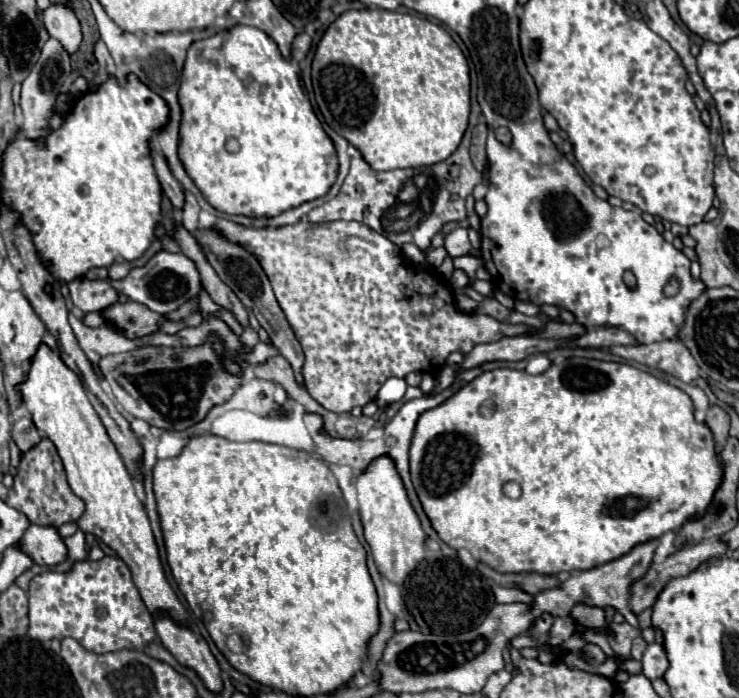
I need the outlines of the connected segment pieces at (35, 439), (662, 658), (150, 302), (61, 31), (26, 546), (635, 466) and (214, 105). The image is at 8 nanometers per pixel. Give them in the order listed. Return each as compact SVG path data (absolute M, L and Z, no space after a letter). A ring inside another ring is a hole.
M20 418L20 420L14 422L14 426L12 426L12 438L14 438L14 442L18 444L18 448L22 452L28 452L30 448L34 448L42 440L38 428L32 424L30 418Z
M648 644L644 656L642 656L642 674L650 680L662 678L664 672L668 670L668 658L662 648L662 644Z
M166 250L154 254L142 268L132 268L126 278L122 280L108 278L108 282L118 294L124 294L130 300L136 300L138 304L144 304L158 314L174 312L180 304L184 304L186 300L194 298L200 292L200 276L196 272L194 262L184 254L172 254Z
M56 4L44 10L44 24L46 30L52 38L60 40L62 48L68 54L74 54L82 42L82 32L80 32L80 22L74 16L74 12L64 6L64 4Z
M36 524L26 530L24 538L20 540L20 548L40 566L56 566L68 556L58 528L40 528Z
M568 358L562 364L552 364L546 372L538 376L530 376L522 370L512 368L496 368L482 372L478 378L462 386L440 406L422 412L410 444L410 476L432 528L450 548L466 548L478 562L484 562L498 572L560 574L572 570L590 570L594 566L624 556L636 544L648 542L650 538L660 538L668 530L680 530L686 520L704 514L710 506L712 496L722 480L722 466L718 454L714 452L710 430L694 420L692 402L682 390L630 364ZM510 480L522 486L522 496L516 500L506 498L502 492L502 486Z
M236 24L212 38L194 42L184 62L180 108L180 160L184 160L188 176L192 176L204 198L224 214L272 218L284 210L322 198L336 180L338 156L312 110L300 66L284 60L276 42L260 28ZM228 138L240 142L238 152L226 152L224 144Z

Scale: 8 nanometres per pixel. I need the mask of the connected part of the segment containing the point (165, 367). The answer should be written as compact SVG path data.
M216 336L196 348L148 346L124 354L110 354L98 362L98 370L126 412L146 420L150 426L180 432L202 422L212 406L224 404L242 384L238 376L230 376L222 368L220 356L212 350L212 340Z

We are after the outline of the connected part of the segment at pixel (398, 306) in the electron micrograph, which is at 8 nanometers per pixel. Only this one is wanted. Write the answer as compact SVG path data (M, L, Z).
M218 218L214 230L256 256L272 282L276 300L306 354L302 372L308 394L326 410L338 414L350 412L354 406L374 402L380 386L392 376L404 378L410 372L432 372L444 366L448 354L452 352L468 354L476 344L496 342L504 336L526 334L530 330L534 332L534 328L498 322L486 314L460 312L454 304L454 294L442 286L442 280L434 270L422 270L412 264L408 266L400 246L360 222L336 220L310 224L300 220L298 226L246 228Z

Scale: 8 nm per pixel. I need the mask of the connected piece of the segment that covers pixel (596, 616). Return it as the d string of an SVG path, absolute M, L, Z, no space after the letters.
M576 604L576 608L572 608L572 614L570 614L578 624L586 626L586 628L600 628L602 622L606 620L606 614L604 610L598 610L598 608L592 608L588 604Z

